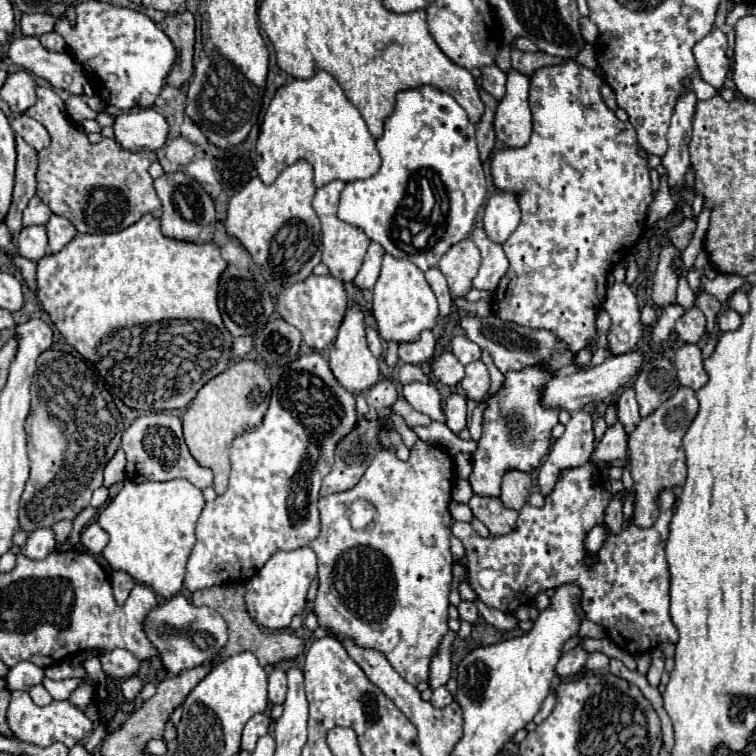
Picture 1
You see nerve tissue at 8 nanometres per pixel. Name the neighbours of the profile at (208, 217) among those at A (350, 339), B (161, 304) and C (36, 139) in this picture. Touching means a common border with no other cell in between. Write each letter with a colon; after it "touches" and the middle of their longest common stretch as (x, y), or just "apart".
A: apart
B: touches (180, 239)
C: apart

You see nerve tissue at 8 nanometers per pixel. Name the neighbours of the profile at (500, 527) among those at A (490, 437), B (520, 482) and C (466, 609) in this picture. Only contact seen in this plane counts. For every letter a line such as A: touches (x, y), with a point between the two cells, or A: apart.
A: touches (485, 496)
B: touches (507, 507)
C: apart

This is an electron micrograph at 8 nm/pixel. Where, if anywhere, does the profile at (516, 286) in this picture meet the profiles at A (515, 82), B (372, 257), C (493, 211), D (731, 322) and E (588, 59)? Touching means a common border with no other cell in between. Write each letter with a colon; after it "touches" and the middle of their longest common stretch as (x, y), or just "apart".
A: touches (531, 118)
B: apart
C: touches (519, 211)
D: apart
E: touches (582, 64)

